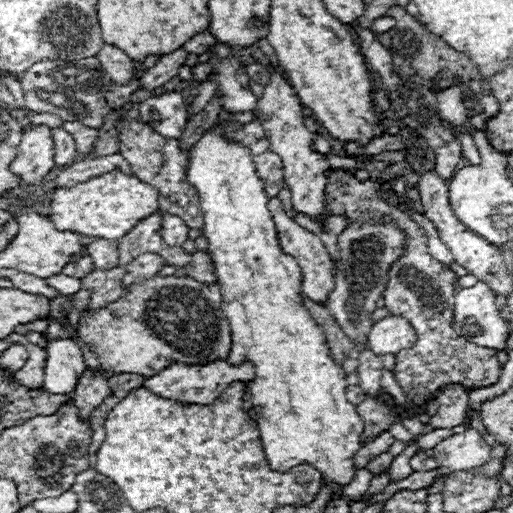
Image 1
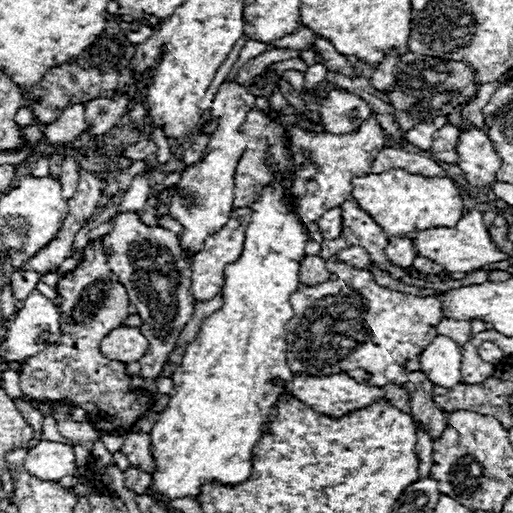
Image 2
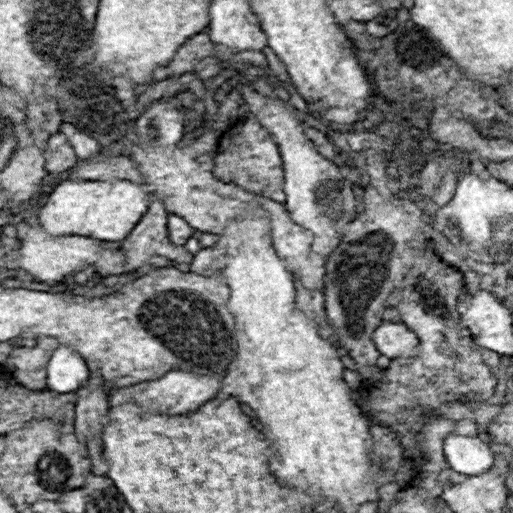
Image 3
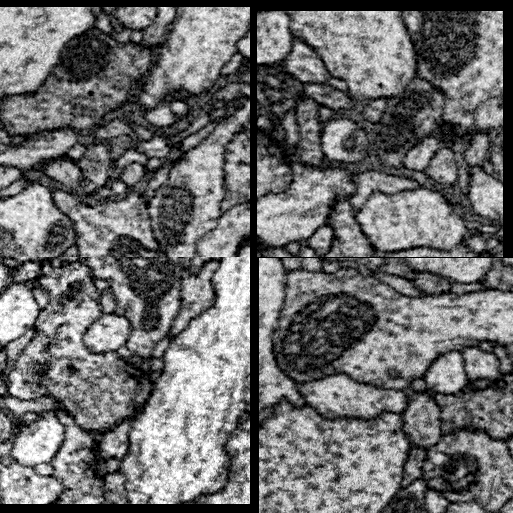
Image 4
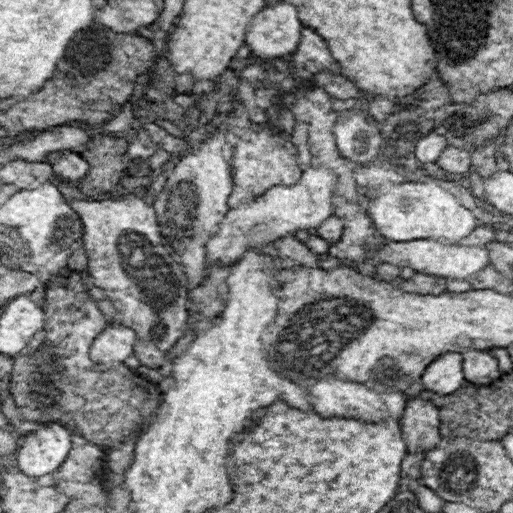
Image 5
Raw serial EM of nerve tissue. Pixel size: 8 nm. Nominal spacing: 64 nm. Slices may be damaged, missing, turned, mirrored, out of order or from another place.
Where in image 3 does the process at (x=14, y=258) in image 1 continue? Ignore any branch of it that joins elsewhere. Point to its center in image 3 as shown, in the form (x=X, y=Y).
(x=49, y=259)

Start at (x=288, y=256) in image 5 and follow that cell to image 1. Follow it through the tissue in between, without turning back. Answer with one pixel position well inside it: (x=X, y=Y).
(x=201, y=267)

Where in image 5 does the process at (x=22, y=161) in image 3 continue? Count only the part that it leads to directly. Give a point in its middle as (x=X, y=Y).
(x=506, y=192)

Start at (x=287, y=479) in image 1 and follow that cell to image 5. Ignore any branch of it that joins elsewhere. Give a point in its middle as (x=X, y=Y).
(x=294, y=476)

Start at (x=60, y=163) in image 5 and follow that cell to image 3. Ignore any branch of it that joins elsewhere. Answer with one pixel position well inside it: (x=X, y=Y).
(x=429, y=177)

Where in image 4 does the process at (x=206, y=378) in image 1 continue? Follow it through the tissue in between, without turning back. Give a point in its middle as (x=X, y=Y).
(x=339, y=398)

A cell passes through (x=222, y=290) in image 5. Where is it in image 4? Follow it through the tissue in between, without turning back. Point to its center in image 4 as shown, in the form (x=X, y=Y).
(x=198, y=294)

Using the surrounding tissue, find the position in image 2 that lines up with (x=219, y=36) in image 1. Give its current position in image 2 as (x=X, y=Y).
(x=288, y=29)

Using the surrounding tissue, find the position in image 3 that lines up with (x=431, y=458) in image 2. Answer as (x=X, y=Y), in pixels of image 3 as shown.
(x=86, y=451)

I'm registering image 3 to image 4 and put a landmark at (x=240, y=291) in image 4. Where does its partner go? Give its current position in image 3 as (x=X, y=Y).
(x=265, y=301)

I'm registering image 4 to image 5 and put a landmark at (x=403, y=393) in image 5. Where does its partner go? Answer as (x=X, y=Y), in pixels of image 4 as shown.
(x=405, y=394)

